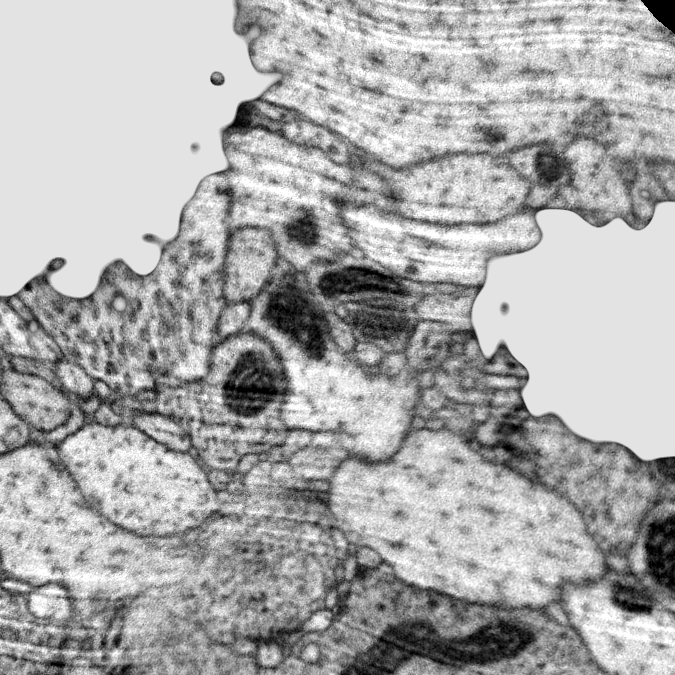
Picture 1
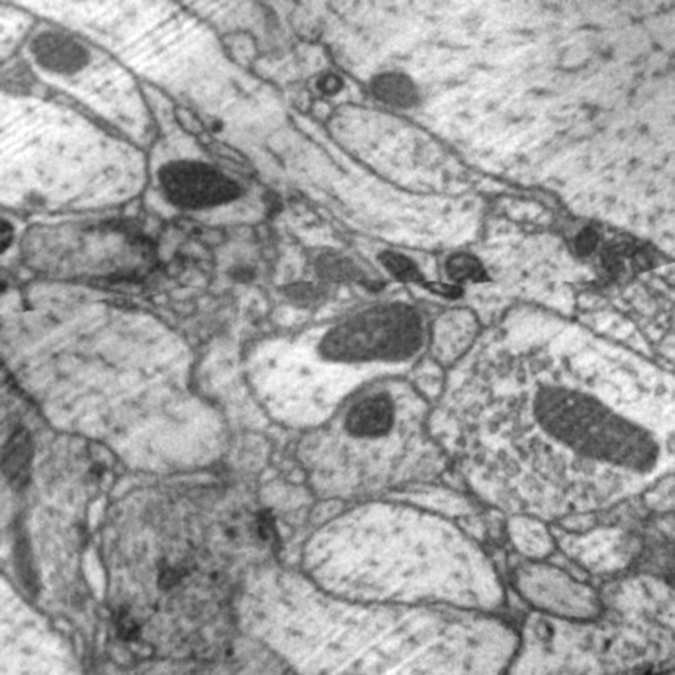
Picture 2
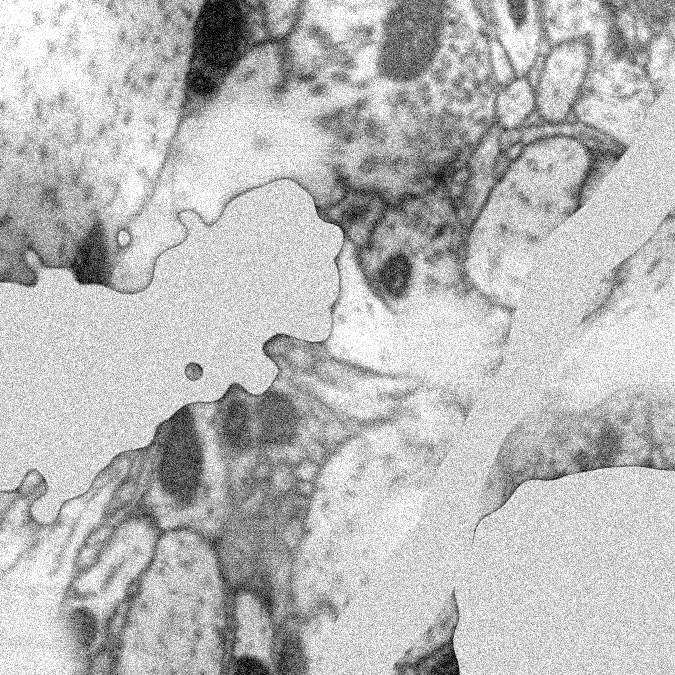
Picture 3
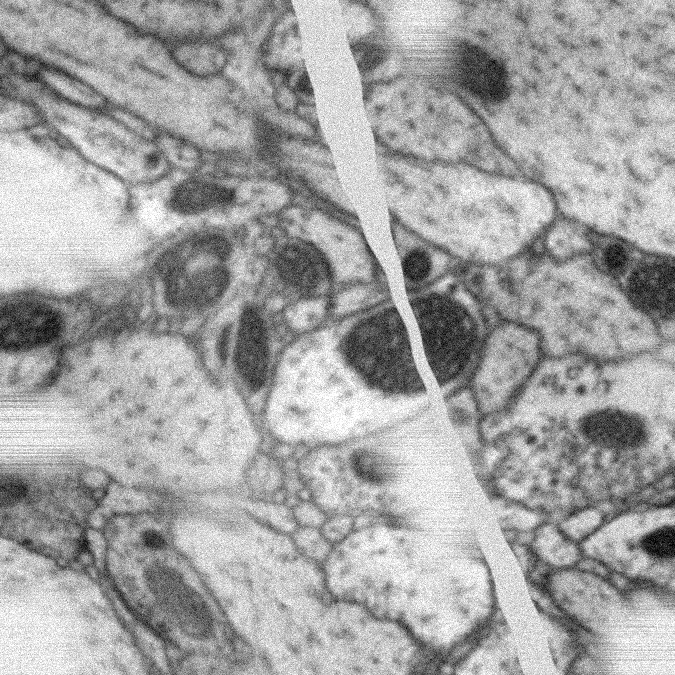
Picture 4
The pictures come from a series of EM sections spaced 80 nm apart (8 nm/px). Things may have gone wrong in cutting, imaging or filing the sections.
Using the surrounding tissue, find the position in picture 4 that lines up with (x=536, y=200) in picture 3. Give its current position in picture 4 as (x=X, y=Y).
(x=413, y=580)

